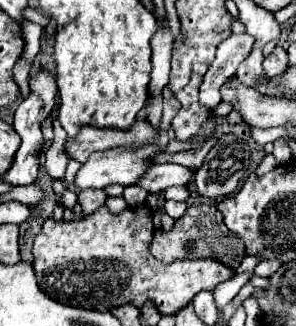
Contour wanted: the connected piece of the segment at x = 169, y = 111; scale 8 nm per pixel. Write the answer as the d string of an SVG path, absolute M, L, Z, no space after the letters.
M175 98L163 99L163 115L161 119L161 126L165 130L169 130L175 115L179 112L181 104Z

